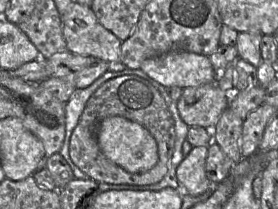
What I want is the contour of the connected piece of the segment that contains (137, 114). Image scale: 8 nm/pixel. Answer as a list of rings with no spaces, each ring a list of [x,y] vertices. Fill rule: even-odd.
[[[122,75],[108,80],[89,98],[70,138],[73,162],[90,178],[110,184],[152,185],[160,182],[168,169],[175,150],[176,131],[173,116],[159,91],[147,80],[136,75]],[[122,116],[144,126],[156,140],[158,162],[143,173],[131,173],[108,159],[101,151],[96,131],[106,117]]]

